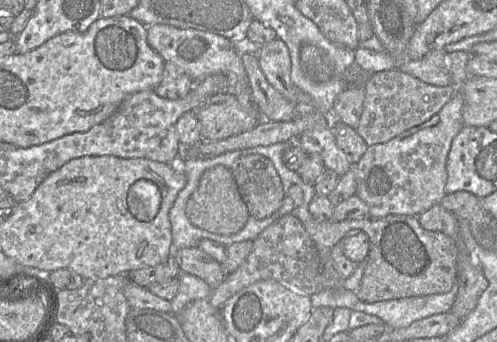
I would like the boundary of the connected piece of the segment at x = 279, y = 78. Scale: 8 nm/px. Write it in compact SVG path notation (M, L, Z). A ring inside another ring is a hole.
M278 38L259 48L261 70L272 87L297 105L297 89L290 79L290 57L286 45Z

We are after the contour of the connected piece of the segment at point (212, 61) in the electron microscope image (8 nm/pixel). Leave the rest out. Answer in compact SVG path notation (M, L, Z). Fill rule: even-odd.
M166 24L147 26L147 42L165 62L181 68L195 83L211 75L223 74L228 79L228 92L238 99L252 101L247 74L240 54L225 37L195 29L179 29Z

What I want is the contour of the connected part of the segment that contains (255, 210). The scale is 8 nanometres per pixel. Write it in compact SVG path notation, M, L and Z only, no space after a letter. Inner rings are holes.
M259 154L240 157L230 171L249 216L264 219L282 206L283 185L274 164L267 157Z

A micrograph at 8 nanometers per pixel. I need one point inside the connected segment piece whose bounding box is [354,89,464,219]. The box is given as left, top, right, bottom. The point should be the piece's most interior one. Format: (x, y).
(407, 175)

